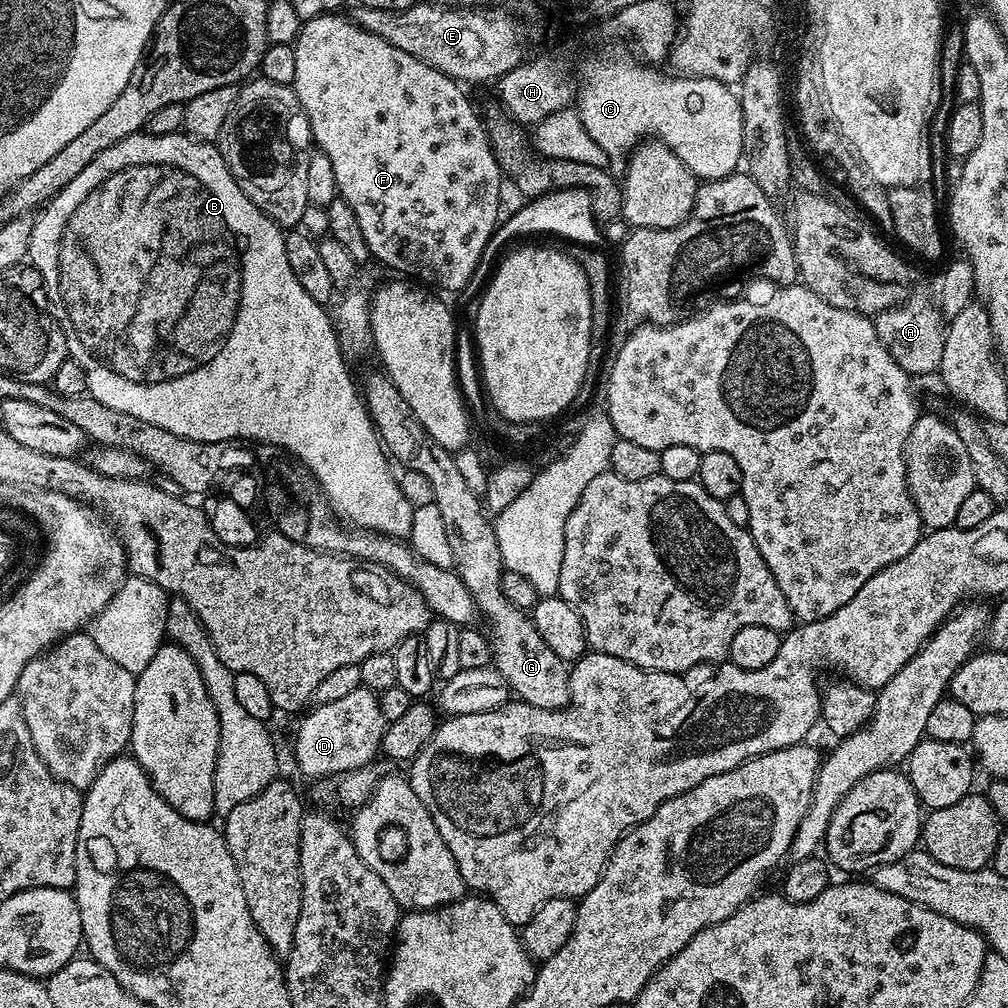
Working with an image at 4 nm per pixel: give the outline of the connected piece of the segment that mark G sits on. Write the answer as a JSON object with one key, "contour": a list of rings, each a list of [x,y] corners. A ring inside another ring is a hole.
{"contour":[[[377,370],[377,372],[370,373],[365,378],[364,384],[362,380],[362,399],[364,405],[368,407],[372,425],[380,435],[380,443],[384,445],[384,451],[397,465],[400,463],[401,469],[418,470],[418,474],[424,475],[429,480],[430,487],[434,489],[434,501],[439,513],[442,514],[442,521],[445,522],[454,570],[460,575],[462,582],[466,582],[466,590],[470,590],[470,594],[474,598],[477,613],[482,620],[484,616],[485,622],[488,623],[486,635],[492,650],[492,664],[500,671],[509,689],[515,695],[516,692],[520,695],[517,697],[523,703],[538,706],[542,710],[558,710],[568,707],[572,698],[568,677],[569,665],[562,658],[558,658],[558,654],[554,654],[554,650],[550,650],[550,646],[546,646],[546,642],[542,642],[542,634],[538,634],[531,615],[521,608],[516,608],[504,597],[500,579],[503,578],[505,567],[498,550],[498,538],[493,521],[490,519],[481,497],[476,496],[474,490],[470,490],[470,486],[466,486],[466,481],[462,479],[462,473],[458,470],[455,455],[447,448],[440,448],[430,438],[430,434],[426,434],[422,422],[418,422],[418,418],[414,418],[414,410],[410,410],[410,405],[400,397],[394,382],[383,371]]]}

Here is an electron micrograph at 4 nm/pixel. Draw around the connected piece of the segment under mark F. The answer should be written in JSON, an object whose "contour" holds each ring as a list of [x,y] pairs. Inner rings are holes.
{"contour":[[[347,15],[315,16],[303,21],[299,27],[300,33],[297,34],[296,40],[294,39],[296,73],[291,87],[294,89],[296,103],[303,119],[304,116],[308,119],[308,128],[316,139],[315,147],[324,152],[334,166],[334,182],[339,199],[350,202],[350,210],[354,210],[354,218],[358,218],[358,223],[362,225],[362,235],[366,238],[369,257],[373,261],[381,260],[386,267],[396,271],[393,273],[415,278],[441,293],[456,292],[459,288],[467,289],[468,279],[474,274],[474,266],[478,266],[478,258],[482,258],[482,250],[486,250],[502,216],[500,214],[502,173],[492,153],[492,147],[488,144],[488,129],[485,121],[482,116],[480,120],[479,114],[472,109],[467,94],[463,92],[465,89],[446,74],[426,66],[426,62],[406,54],[406,50],[398,50],[398,46],[390,46],[390,42],[378,38],[378,34],[370,34],[362,30],[358,25],[353,24]]]}

